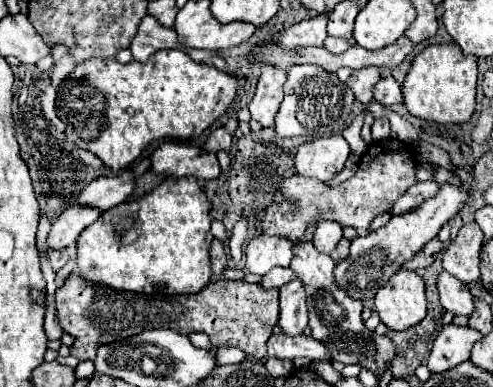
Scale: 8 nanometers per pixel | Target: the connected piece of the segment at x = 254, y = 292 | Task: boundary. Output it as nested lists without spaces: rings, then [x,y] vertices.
[[[71,273],[55,293],[59,323],[75,341],[71,355],[79,361],[95,359],[97,347],[133,337],[145,329],[173,329],[181,335],[191,331],[207,333],[219,347],[237,347],[255,359],[267,355],[267,339],[279,315],[279,289],[263,289],[259,283],[219,279],[195,295],[139,295],[117,291],[107,285],[87,283],[79,273]]]

